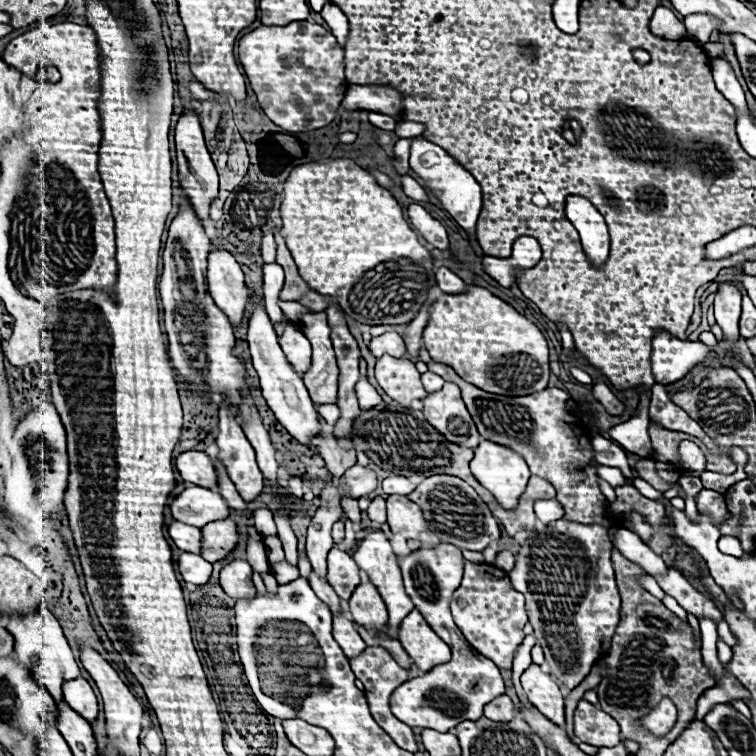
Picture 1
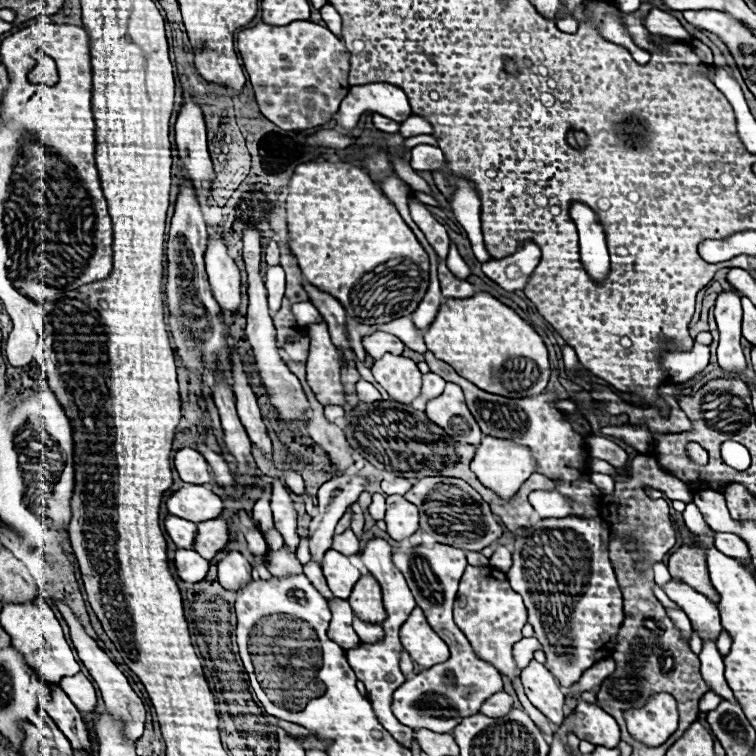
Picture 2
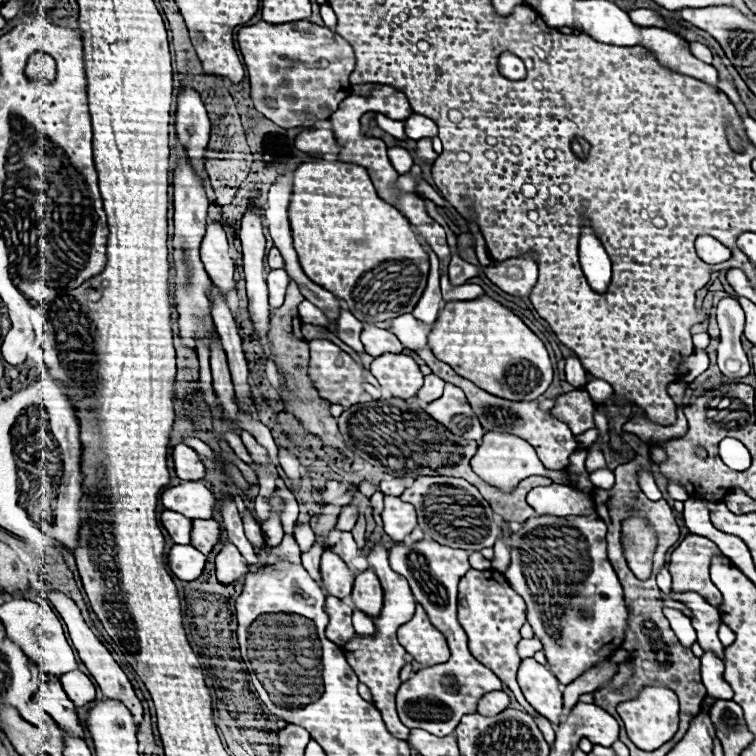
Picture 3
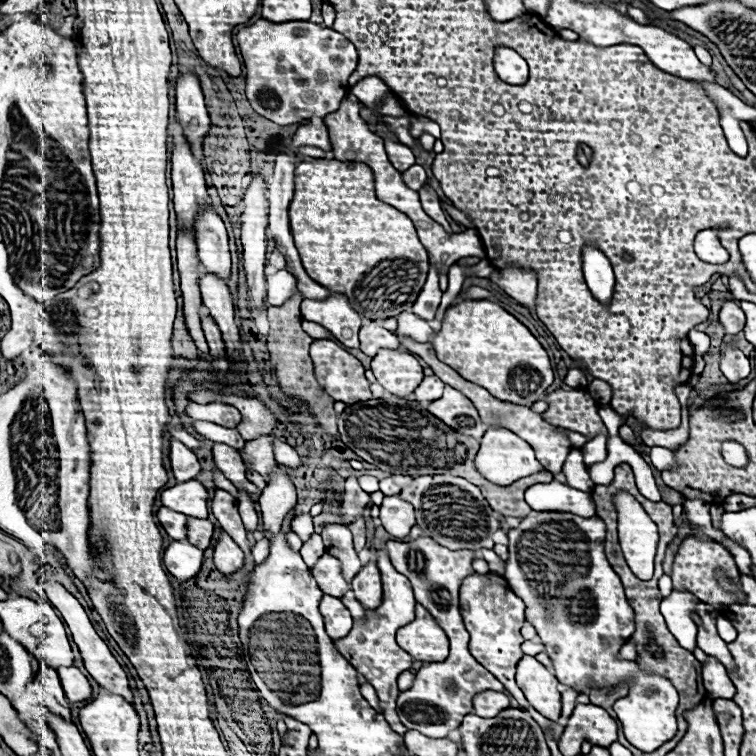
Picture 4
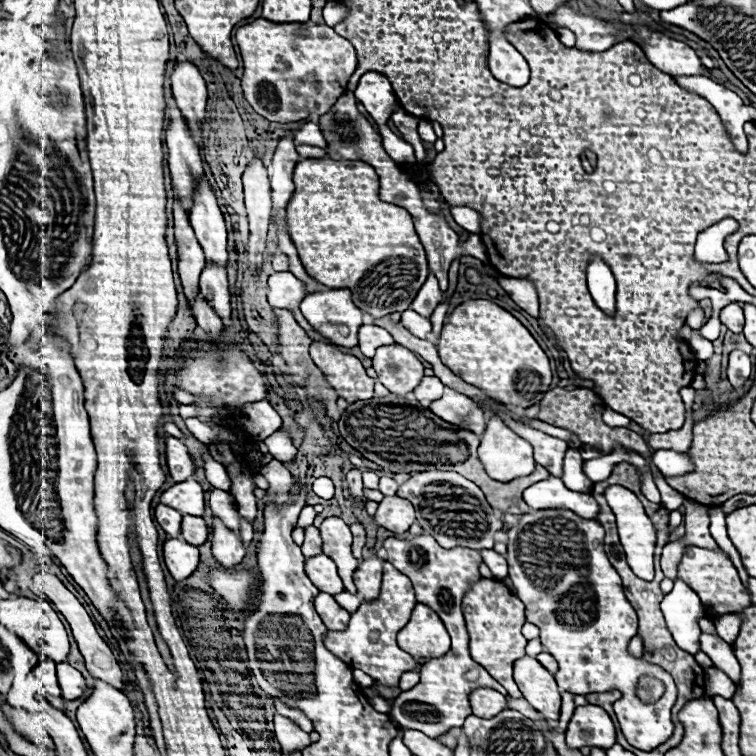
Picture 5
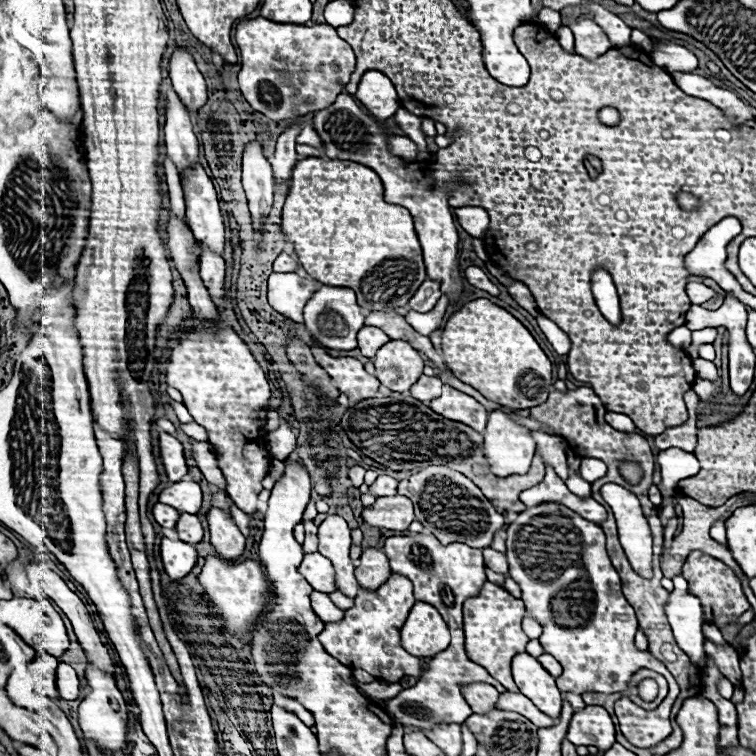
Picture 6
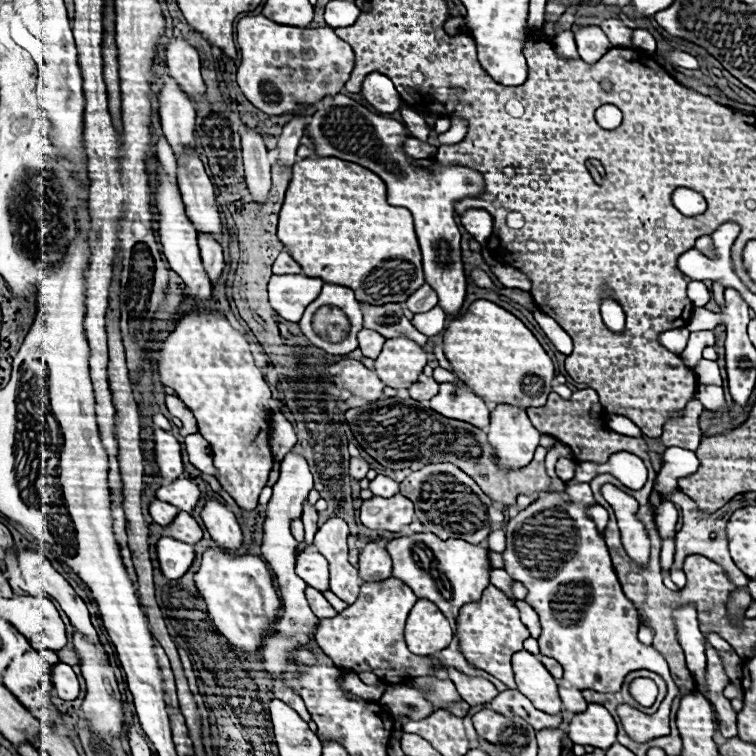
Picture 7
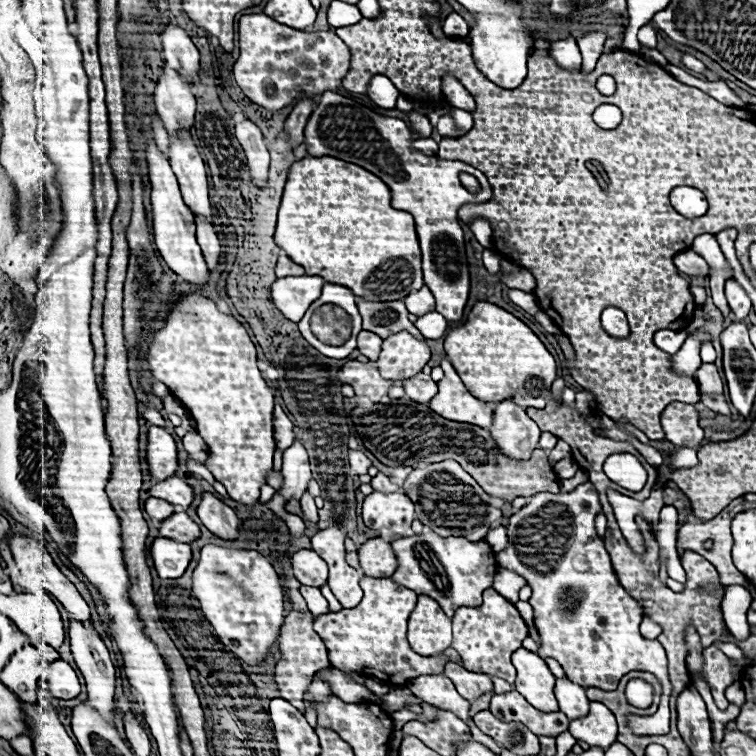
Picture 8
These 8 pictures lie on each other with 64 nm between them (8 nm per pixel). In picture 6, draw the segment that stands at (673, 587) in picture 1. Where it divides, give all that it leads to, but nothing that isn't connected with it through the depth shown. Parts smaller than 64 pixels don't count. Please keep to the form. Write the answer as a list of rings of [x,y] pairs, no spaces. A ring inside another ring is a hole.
[[[710,640],[704,642],[704,650],[708,656],[714,658],[714,662],[718,662],[718,668],[720,672],[734,684],[734,686],[740,686],[740,656],[738,652],[726,644],[726,646],[718,646],[718,644],[712,644]]]

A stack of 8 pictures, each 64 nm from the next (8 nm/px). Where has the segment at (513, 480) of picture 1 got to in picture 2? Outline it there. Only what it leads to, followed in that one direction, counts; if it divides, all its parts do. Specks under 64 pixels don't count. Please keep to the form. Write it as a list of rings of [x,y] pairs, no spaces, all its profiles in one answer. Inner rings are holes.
[[[484,436],[482,444],[476,448],[476,456],[470,462],[470,470],[478,476],[478,480],[494,490],[498,496],[502,496],[504,500],[510,500],[514,496],[514,492],[518,492],[518,488],[522,486],[522,482],[536,472],[536,464],[534,458],[530,454],[530,448],[512,442],[512,440],[502,440],[496,436]]]

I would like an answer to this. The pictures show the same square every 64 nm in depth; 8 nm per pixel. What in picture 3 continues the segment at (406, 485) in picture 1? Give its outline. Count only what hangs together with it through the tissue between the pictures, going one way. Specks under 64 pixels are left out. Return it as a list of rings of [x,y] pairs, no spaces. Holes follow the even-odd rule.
[[[394,478],[394,480],[382,480],[380,482],[380,492],[384,492],[386,496],[400,496],[404,492],[404,486],[400,484],[398,478]]]

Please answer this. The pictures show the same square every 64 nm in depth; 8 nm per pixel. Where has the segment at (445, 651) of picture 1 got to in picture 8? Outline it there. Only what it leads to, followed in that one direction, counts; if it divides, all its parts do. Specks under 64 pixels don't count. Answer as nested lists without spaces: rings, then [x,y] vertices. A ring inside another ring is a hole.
[[[418,596],[418,606],[408,620],[408,642],[420,656],[442,654],[452,644],[452,622],[430,596]]]

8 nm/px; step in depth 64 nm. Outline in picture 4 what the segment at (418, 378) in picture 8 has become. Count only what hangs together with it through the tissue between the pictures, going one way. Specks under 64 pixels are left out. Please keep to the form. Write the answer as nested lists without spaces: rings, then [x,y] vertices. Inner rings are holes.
[[[426,376],[414,392],[416,402],[420,402],[422,406],[428,406],[432,400],[438,400],[438,396],[442,396],[444,386],[446,384],[442,384],[442,380],[438,380],[438,376]]]

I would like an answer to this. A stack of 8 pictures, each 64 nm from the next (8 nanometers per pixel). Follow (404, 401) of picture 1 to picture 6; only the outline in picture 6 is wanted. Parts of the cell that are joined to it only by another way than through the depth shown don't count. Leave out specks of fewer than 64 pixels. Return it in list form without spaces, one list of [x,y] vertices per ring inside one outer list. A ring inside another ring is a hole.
[[[404,340],[386,342],[374,356],[376,378],[394,392],[406,392],[422,376],[424,354]]]

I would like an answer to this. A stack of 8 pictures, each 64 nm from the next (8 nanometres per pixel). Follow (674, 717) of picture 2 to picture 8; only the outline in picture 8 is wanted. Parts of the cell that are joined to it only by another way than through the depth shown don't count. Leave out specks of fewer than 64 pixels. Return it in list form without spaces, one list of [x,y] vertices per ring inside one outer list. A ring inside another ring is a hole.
[[[584,482],[568,493],[540,492],[534,494],[520,512],[510,516],[506,526],[508,540],[506,528],[496,526],[486,534],[486,542],[494,548],[494,552],[498,552],[498,564],[524,576],[532,588],[530,604],[534,608],[534,622],[542,638],[538,654],[558,660],[566,672],[566,678],[584,688],[616,690],[616,682],[632,670],[654,674],[662,682],[656,713],[651,716],[628,715],[627,719],[636,734],[666,734],[670,724],[669,701],[672,692],[666,668],[666,652],[658,640],[646,640],[638,630],[644,618],[644,610],[618,582],[604,542],[594,530],[594,518],[600,510],[602,504],[592,482]],[[550,502],[564,505],[564,508],[548,506]],[[570,517],[572,526],[568,526]],[[528,518],[538,520],[528,524]],[[528,528],[534,530],[526,532]]]

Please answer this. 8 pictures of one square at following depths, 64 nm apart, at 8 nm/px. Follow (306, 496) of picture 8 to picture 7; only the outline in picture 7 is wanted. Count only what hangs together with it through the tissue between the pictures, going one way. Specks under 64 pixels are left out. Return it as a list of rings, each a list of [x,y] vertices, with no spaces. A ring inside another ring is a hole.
[[[308,500],[304,502],[302,522],[304,522],[304,528],[306,528],[306,542],[312,544],[312,538],[314,538],[314,534],[316,534],[316,530],[318,530],[318,526],[316,526],[316,522],[318,522],[318,512],[316,512],[316,508],[314,508]]]

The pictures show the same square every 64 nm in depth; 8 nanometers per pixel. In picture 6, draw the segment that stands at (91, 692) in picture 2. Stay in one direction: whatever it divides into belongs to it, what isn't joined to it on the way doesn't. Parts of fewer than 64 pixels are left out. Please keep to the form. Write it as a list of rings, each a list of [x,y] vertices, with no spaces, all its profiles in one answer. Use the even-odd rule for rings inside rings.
[[[60,662],[56,670],[56,686],[58,686],[58,694],[62,700],[76,700],[80,694],[80,680],[74,668]]]

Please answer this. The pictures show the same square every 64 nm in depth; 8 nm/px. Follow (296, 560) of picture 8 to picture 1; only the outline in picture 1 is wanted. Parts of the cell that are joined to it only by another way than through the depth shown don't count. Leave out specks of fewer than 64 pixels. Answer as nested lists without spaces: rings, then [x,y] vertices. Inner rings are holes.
[[[332,548],[328,552],[328,572],[326,578],[334,592],[342,598],[348,600],[354,592],[354,588],[360,584],[360,568],[352,560],[350,554],[346,554],[340,548]]]

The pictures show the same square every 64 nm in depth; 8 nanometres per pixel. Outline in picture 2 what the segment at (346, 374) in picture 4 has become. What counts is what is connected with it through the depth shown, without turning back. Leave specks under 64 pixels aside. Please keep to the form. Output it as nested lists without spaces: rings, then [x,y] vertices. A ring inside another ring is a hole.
[[[326,322],[308,324],[310,352],[306,362],[306,380],[316,394],[316,400],[324,406],[346,404],[346,390],[340,380],[342,376],[342,356],[330,342]]]

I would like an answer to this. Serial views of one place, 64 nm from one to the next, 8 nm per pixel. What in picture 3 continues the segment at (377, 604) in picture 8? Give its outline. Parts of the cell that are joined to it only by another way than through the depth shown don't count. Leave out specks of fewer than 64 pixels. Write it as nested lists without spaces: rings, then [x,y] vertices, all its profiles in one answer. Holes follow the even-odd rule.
[[[374,546],[372,552],[368,554],[368,562],[374,568],[374,572],[378,574],[380,582],[382,582],[382,588],[384,588],[384,606],[382,606],[380,616],[372,618],[374,626],[376,626],[376,632],[370,634],[370,636],[364,636],[364,638],[358,638],[358,634],[354,634],[354,638],[350,642],[346,642],[342,646],[342,650],[346,654],[348,664],[358,674],[360,682],[364,682],[370,688],[372,698],[374,698],[374,706],[380,710],[382,720],[386,722],[388,730],[394,736],[398,736],[400,740],[406,740],[406,736],[410,734],[410,730],[400,722],[400,718],[396,714],[396,702],[394,700],[396,700],[396,692],[398,692],[398,688],[402,684],[400,682],[400,670],[408,664],[408,660],[406,660],[406,650],[396,640],[396,630],[402,624],[406,624],[406,622],[412,620],[416,600],[414,600],[414,596],[410,592],[410,586],[408,586],[406,578],[398,576],[390,568],[390,564],[388,564],[388,548]]]

